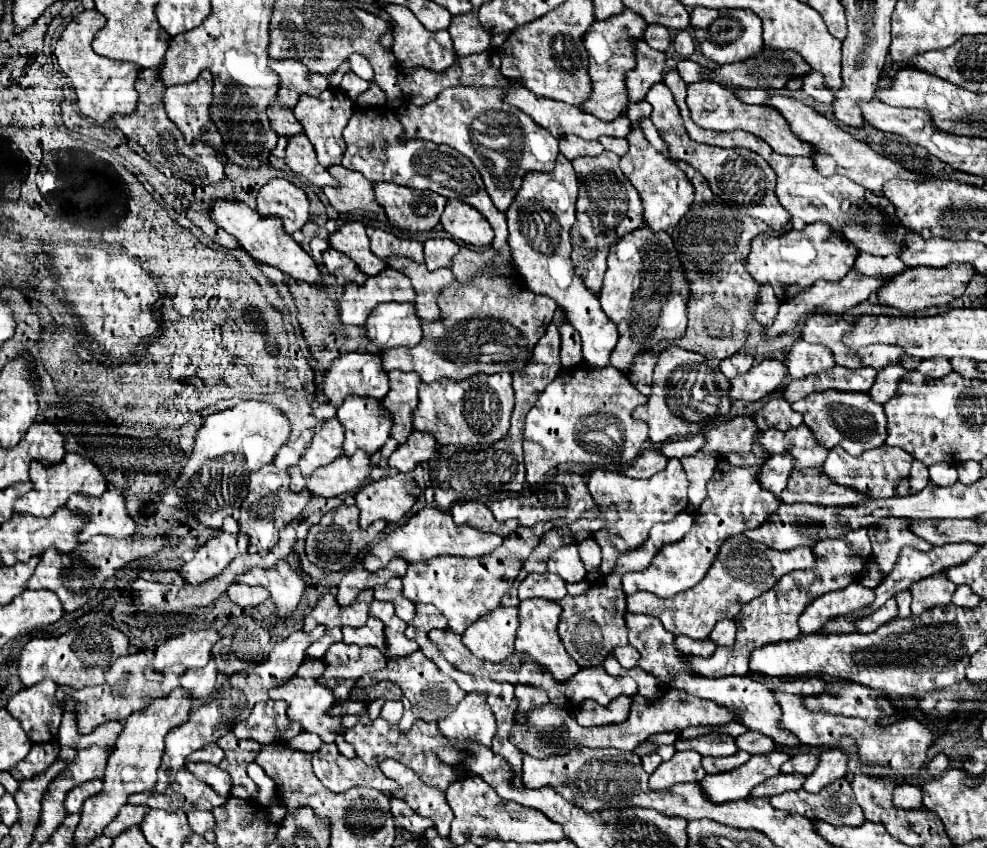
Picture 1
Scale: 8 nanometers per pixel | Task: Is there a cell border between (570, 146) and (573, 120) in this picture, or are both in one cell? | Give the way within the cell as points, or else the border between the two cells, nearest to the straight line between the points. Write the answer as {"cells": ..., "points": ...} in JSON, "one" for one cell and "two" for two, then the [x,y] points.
{"cells":"two","points":[[559,138],[575,135],[581,137],[582,139],[598,140]]}

